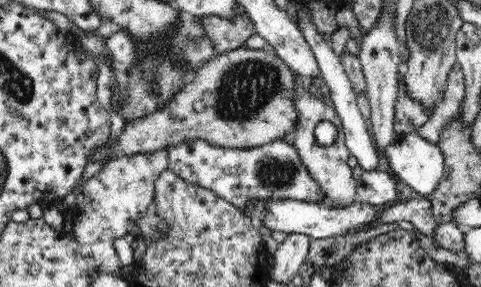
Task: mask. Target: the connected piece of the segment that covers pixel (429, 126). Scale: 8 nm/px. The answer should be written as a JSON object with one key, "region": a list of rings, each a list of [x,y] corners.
{"region":[[[456,63],[449,71],[447,87],[440,105],[429,119],[418,125],[412,133],[427,136],[433,139],[459,109],[463,98],[465,98],[465,76],[459,63]]]}

